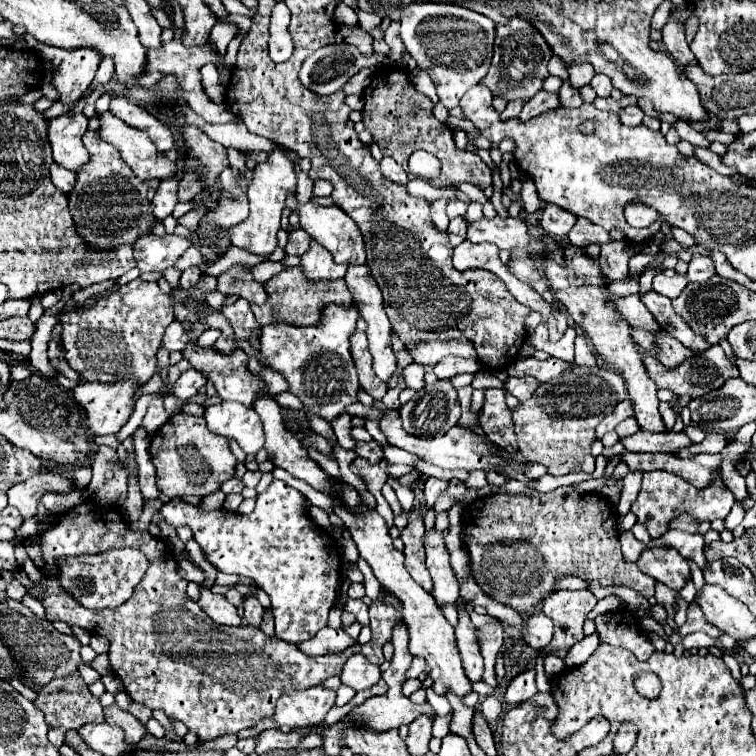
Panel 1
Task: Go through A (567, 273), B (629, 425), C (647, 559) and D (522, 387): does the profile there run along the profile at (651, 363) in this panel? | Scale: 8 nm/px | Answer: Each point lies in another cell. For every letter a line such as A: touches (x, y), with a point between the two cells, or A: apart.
A: touches (646, 372)
B: apart
C: apart
D: apart

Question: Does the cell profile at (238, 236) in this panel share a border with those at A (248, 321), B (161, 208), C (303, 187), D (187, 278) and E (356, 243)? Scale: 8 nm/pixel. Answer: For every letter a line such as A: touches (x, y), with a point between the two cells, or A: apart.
A: apart
B: apart
C: touches (295, 181)
D: apart
E: touches (287, 196)

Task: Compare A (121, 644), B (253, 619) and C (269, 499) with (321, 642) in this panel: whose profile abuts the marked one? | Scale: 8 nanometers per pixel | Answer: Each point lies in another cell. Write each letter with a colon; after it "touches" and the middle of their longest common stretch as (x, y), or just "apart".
A: touches (323, 654)
B: apart
C: touches (312, 637)

